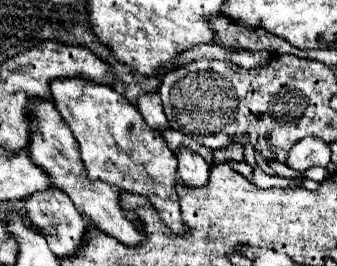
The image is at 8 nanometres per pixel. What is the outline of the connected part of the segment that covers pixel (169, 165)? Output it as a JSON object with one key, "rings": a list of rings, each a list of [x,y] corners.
{"rings":[[[63,78],[51,82],[55,108],[69,124],[87,168],[89,178],[105,180],[125,192],[145,196],[159,210],[173,232],[187,232],[177,198],[177,158],[167,148],[161,132],[151,130],[141,112],[111,86],[101,86],[83,78]]]}

